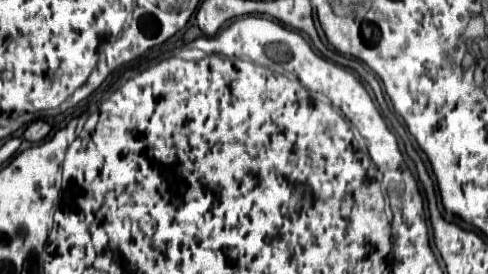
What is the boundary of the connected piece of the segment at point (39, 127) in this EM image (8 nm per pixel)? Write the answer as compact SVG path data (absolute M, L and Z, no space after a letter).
M36 120L36 122L32 122L24 130L24 140L28 140L28 142L40 142L40 140L46 138L48 132L50 132L50 126L44 120Z

